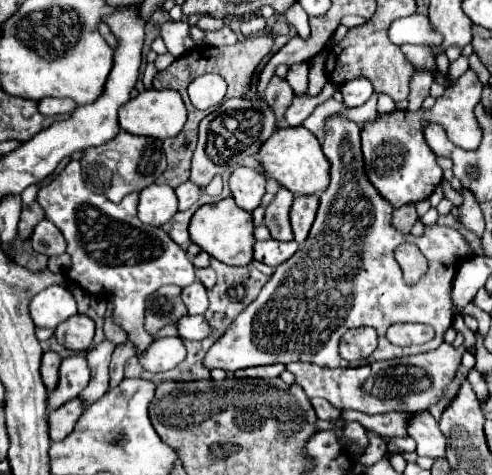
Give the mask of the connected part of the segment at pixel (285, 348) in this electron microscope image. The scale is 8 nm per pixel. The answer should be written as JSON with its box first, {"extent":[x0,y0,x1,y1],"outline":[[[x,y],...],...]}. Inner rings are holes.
{"extent":[203,115,473,371],"outline":[[[331,115],[327,117],[325,121],[325,141],[323,141],[323,153],[325,157],[329,159],[331,163],[331,183],[327,187],[325,193],[319,195],[319,211],[317,211],[317,217],[315,217],[315,223],[311,227],[311,233],[307,237],[307,241],[303,243],[303,247],[299,247],[299,251],[289,259],[285,261],[281,267],[275,269],[273,277],[265,283],[265,287],[261,289],[259,297],[229,325],[229,329],[211,345],[211,349],[205,353],[203,357],[203,367],[207,367],[209,371],[211,369],[223,369],[223,371],[237,371],[237,369],[243,369],[243,367],[255,367],[255,365],[271,365],[271,363],[291,363],[291,361],[305,361],[305,363],[315,363],[315,365],[321,365],[321,367],[351,367],[353,363],[349,361],[343,361],[341,355],[339,355],[339,339],[341,335],[347,331],[347,329],[353,329],[353,327],[361,327],[361,325],[371,325],[377,329],[377,335],[379,335],[379,345],[377,349],[373,351],[373,359],[369,357],[367,363],[371,361],[383,361],[383,359],[393,359],[393,357],[401,357],[401,355],[413,355],[413,353],[425,353],[429,349],[435,349],[437,345],[441,345],[443,341],[443,333],[451,327],[453,323],[453,307],[451,307],[451,285],[453,285],[453,273],[455,273],[455,265],[457,265],[457,259],[467,259],[473,255],[473,251],[467,247],[465,239],[455,231],[455,229],[449,229],[449,227],[441,227],[441,225],[433,225],[429,229],[425,229],[425,235],[423,237],[413,237],[411,233],[409,235],[403,235],[403,233],[397,233],[397,229],[391,227],[391,213],[393,213],[393,207],[389,203],[385,203],[385,199],[373,189],[373,185],[369,185],[367,177],[365,177],[365,169],[363,169],[363,153],[361,153],[361,139],[359,139],[359,125],[345,119],[343,115]],[[401,243],[415,243],[419,247],[419,251],[427,257],[429,261],[429,271],[421,277],[421,281],[417,285],[407,285],[403,281],[403,275],[401,275],[401,267],[399,263],[395,261],[395,247],[401,245]],[[405,321],[411,321],[411,323],[425,323],[425,325],[431,325],[435,329],[435,337],[423,345],[409,345],[409,347],[397,347],[393,343],[387,341],[385,337],[385,331],[389,329],[389,325],[393,323],[405,323]]]}

